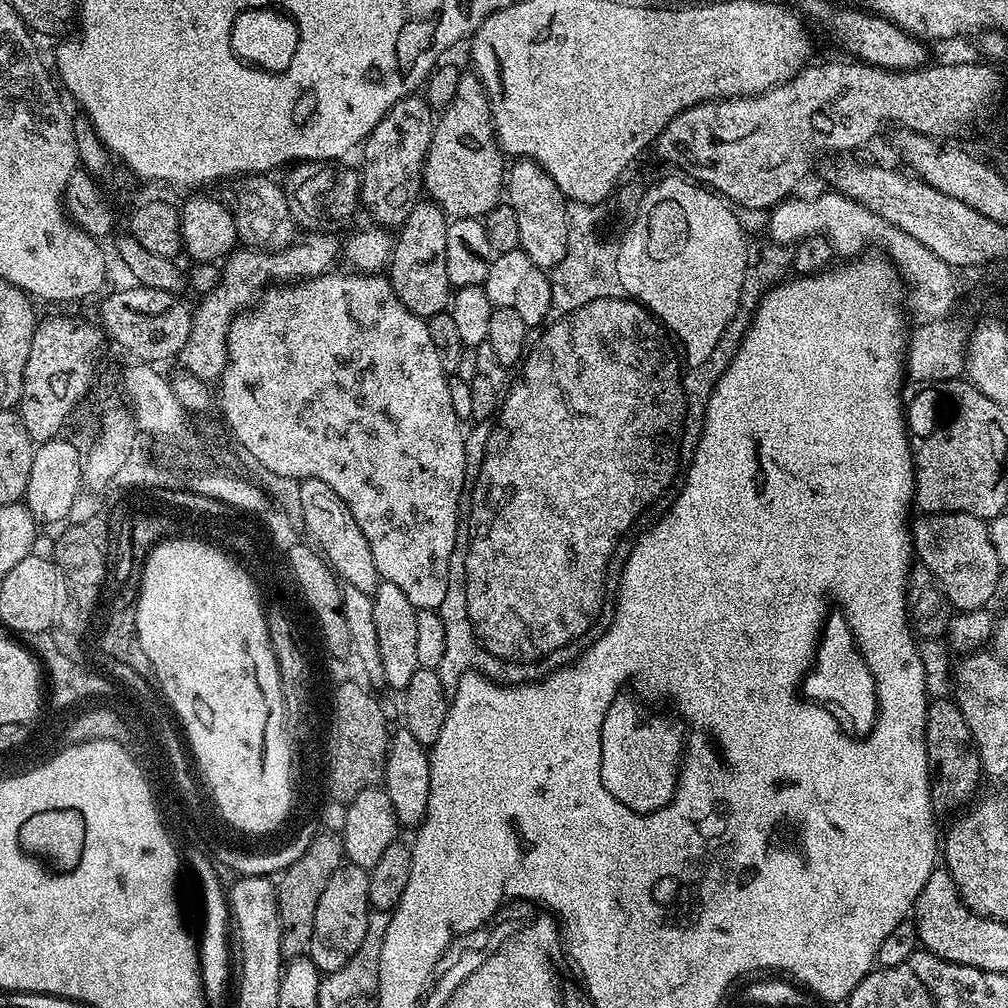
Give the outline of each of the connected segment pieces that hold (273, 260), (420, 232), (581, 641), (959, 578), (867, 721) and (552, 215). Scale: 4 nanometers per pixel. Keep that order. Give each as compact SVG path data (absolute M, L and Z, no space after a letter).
M312 234L309 240L301 239L286 248L275 250L239 250L233 251L223 261L223 276L217 288L202 296L201 304L192 312L190 338L178 357L183 371L196 375L207 382L219 381L220 375L228 364L228 328L236 313L257 299L261 290L267 289L273 282L295 282L323 276L333 267L332 264L342 252L341 237L336 234Z
M418 202L414 210L410 210L406 222L400 225L392 245L392 259L386 268L388 281L392 284L394 294L402 302L402 306L406 306L406 310L410 310L416 316L427 318L449 307L450 297L454 291L450 278L446 274L446 230L449 223L449 217L445 216L438 205L431 202Z
M600 301L588 305L581 312L570 314L559 324L544 328L541 333L537 340L535 337L519 365L523 377L516 383L508 404L499 406L499 414L491 425L492 433L488 432L486 436L491 448L488 449L487 464L484 465L483 476L480 476L479 488L476 488L472 552L468 556L470 584L482 584L476 586L476 592L484 594L486 588L486 600L448 600L452 608L438 609L439 612L456 612L456 616L460 616L460 608L464 608L464 624L443 620L446 632L456 632L456 636L472 636L472 644L476 644L484 656L492 656L492 674L488 679L509 686L531 684L544 677L552 680L552 676L560 676L560 672L568 672L568 668L576 668L576 664L580 664L580 660L584 660L584 656L588 656L588 652L592 652L592 648L596 648L596 644L600 644L600 640L612 632L620 616L621 602L616 595L606 594L604 589L604 571L612 560L612 551L620 535L630 531L632 523L643 512L651 508L668 509L680 492L682 483L682 473L676 469L676 432L679 431L680 421L680 389L676 383L676 366L672 364L672 354L668 358L664 356L660 332L657 332L648 316L640 308L632 307L632 304Z
M928 512L920 514L910 524L910 544L920 557L919 563L925 564L938 578L940 589L948 595L954 606L964 604L964 608L972 608L972 604L984 604L984 600L996 596L996 587L1000 584L1002 569L998 562L998 550L994 550L994 542L990 542L990 530L982 518L974 518L974 514L961 512Z
M832 614L825 619L822 635L814 653L814 667L807 673L806 684L807 687L812 687L814 695L821 696L816 698L821 701L833 700L838 707L845 708L852 715L852 724L857 728L857 733L867 734L876 725L876 683L864 657L860 655L860 649L856 647L852 628L844 615Z
M516 158L507 165L503 191L506 202L518 214L519 251L526 253L530 262L538 267L551 270L566 258L568 252L569 201L558 190L554 178L538 166L538 162L527 158Z

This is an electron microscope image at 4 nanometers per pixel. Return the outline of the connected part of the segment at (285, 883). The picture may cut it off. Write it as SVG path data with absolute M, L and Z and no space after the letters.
M320 830L313 837L302 856L287 869L279 873L276 884L276 901L280 915L280 951L285 957L302 956L307 953L308 944L314 934L314 914L318 906L318 898L322 898L322 890L326 890L326 882L345 863L344 837L340 832Z

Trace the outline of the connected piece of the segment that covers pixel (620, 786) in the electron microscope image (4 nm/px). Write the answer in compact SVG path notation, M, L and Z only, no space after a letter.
M617 695L604 715L600 731L600 777L606 790L610 790L622 806L641 814L656 812L666 807L676 792L676 781L682 767L682 728L680 732L679 726L664 716L644 716L643 710L624 695Z

